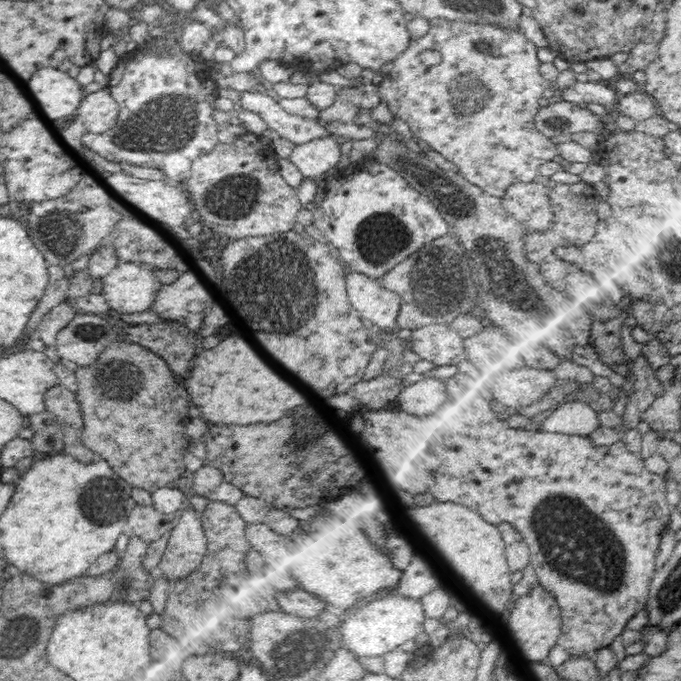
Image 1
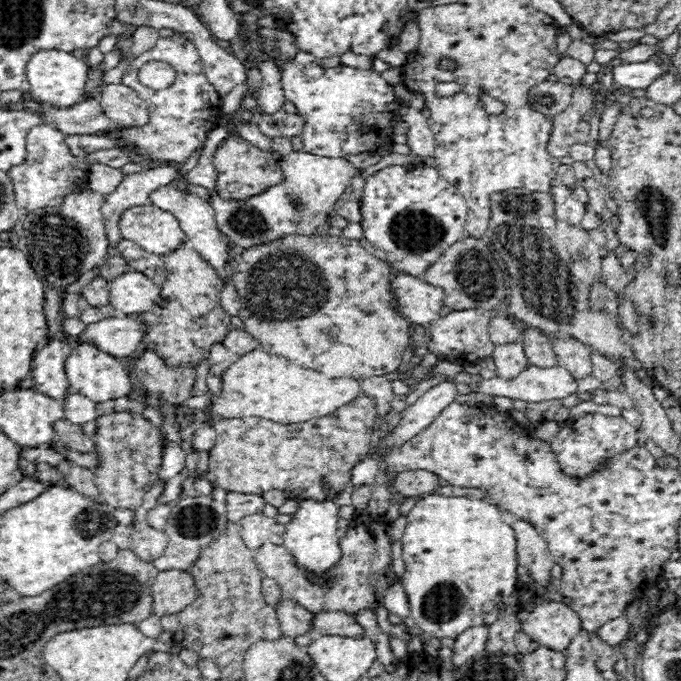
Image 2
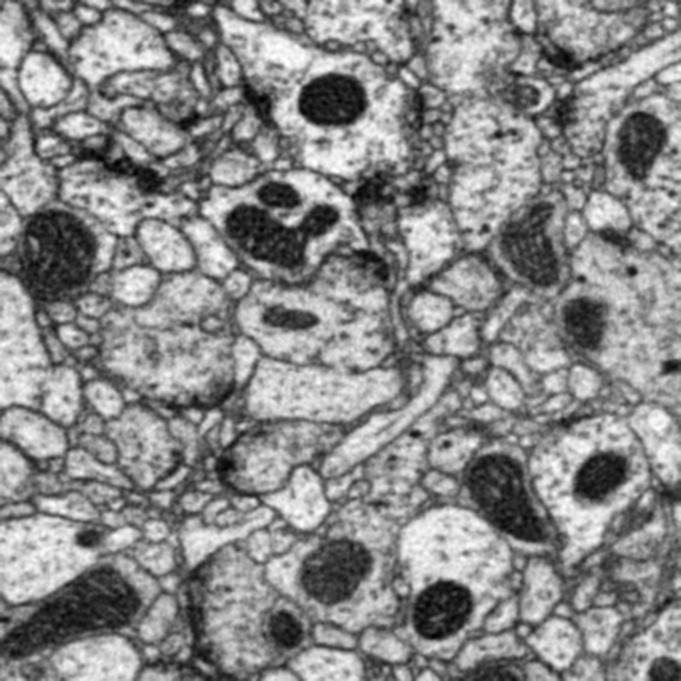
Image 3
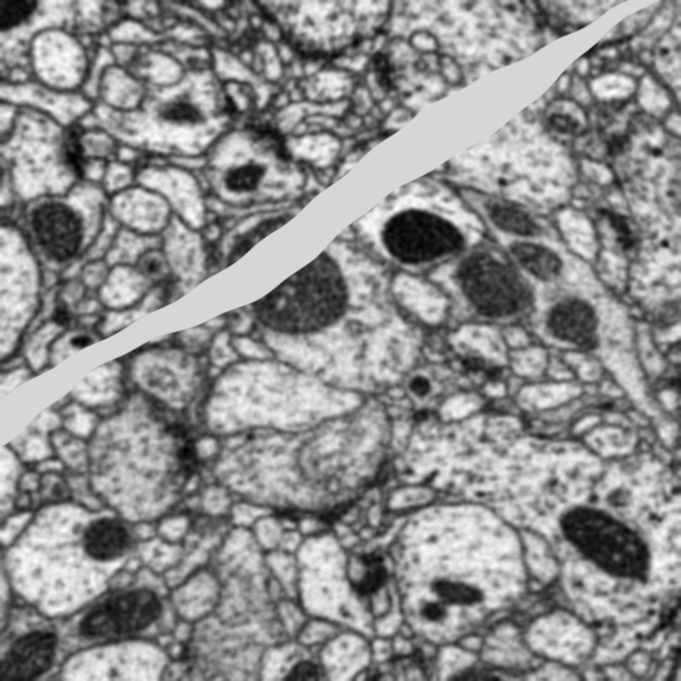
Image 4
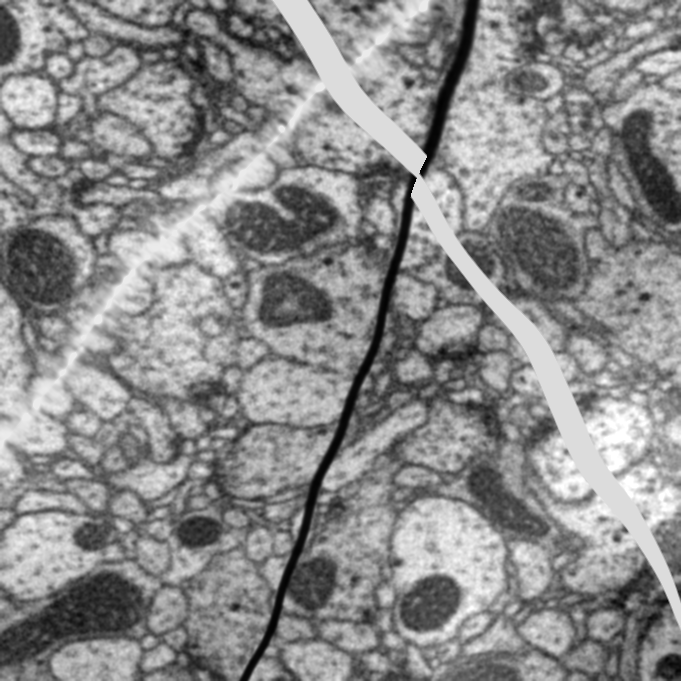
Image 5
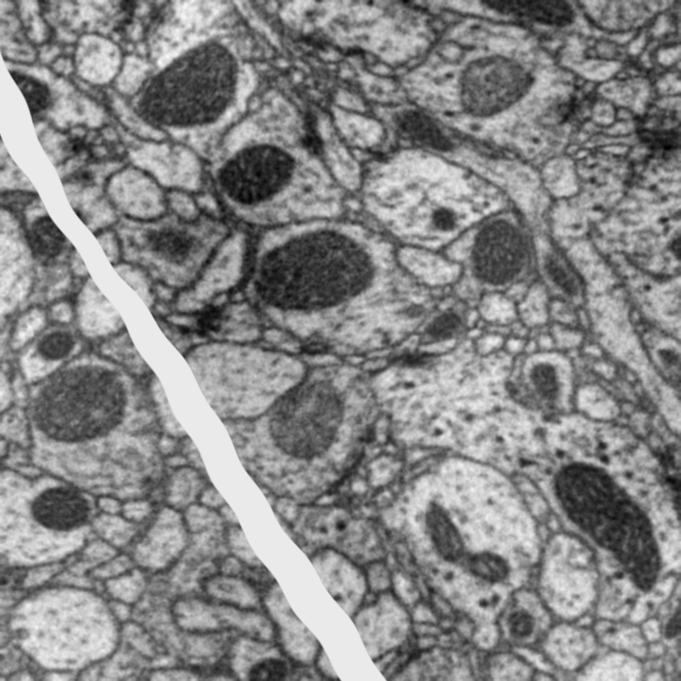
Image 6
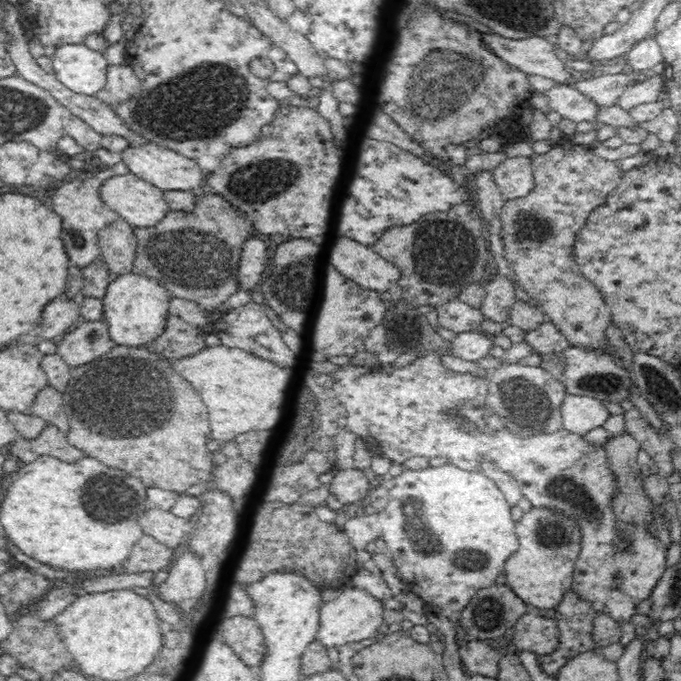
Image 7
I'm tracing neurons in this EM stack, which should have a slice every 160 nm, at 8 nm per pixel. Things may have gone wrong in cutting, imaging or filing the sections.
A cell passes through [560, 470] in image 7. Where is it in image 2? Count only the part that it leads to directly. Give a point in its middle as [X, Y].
[612, 533]

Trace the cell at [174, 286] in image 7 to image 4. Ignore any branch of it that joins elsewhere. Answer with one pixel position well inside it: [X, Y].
[127, 248]

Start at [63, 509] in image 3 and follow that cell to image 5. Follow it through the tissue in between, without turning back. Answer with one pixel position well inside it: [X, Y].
[36, 501]

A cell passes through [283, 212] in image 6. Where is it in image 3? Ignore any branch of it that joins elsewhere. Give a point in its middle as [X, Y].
[239, 166]

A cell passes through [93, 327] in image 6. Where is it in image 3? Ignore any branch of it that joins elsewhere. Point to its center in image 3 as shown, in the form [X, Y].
[135, 287]

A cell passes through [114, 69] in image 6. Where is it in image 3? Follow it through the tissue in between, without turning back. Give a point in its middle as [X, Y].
[44, 82]

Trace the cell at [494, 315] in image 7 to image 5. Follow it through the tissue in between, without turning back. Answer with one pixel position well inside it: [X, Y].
[496, 370]

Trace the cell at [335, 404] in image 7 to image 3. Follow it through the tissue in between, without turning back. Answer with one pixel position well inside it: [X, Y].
[261, 462]

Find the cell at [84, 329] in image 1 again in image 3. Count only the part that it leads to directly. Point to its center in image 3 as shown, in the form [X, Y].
[104, 396]

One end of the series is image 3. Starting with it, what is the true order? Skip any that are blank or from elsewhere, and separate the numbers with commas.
3, 5, 2, 4, 1, 6, 7

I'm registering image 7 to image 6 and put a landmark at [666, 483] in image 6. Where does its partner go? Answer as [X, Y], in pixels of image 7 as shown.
[646, 486]

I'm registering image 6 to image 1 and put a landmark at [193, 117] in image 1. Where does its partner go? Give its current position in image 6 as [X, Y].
[222, 84]

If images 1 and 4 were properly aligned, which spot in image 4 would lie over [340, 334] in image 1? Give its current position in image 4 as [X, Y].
[378, 324]

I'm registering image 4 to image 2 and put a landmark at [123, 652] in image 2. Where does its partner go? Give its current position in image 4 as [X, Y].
[141, 675]

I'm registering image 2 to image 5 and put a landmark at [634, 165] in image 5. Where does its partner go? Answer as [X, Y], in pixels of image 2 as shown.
[629, 180]

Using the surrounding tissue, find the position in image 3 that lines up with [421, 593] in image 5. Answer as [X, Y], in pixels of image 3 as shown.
[433, 594]

